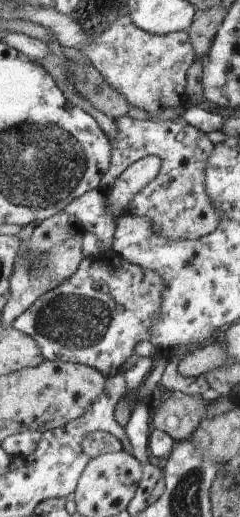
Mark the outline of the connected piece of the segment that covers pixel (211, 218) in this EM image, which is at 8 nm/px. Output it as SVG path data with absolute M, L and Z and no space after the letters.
M128 115L119 117L116 120L118 125L117 138L113 143L113 164L110 165L109 172L100 184L100 189L109 192L114 186L118 177L132 166L132 163L150 155L159 156L162 160L160 174L134 197L130 202L127 213L148 218L148 222L154 222L154 230L162 234L164 238L188 240L202 238L218 228L221 224L222 214L213 199L210 198L209 191L206 190L206 164L210 162L210 156L216 150L215 144L210 142L206 132L198 130L192 126L184 117L177 117L167 121L138 120Z

